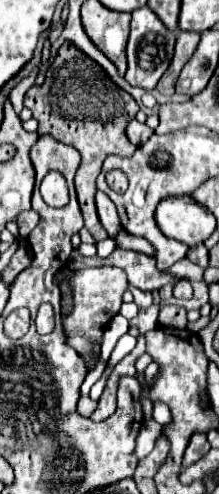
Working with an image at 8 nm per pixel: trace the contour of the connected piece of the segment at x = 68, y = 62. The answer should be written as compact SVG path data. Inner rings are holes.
M66 40L58 56L52 60L46 72L46 80L42 86L32 86L24 96L24 106L34 108L34 118L38 120L38 134L50 134L62 144L74 146L82 154L80 168L76 172L76 194L80 202L80 210L84 216L84 228L94 236L96 242L108 238L106 230L102 228L94 194L96 194L96 178L102 170L102 162L108 154L118 156L132 156L136 146L126 136L128 122L136 116L138 104L134 98L124 92L120 86L116 86L106 72L96 64L90 56L86 56L78 46L74 46L70 40Z

